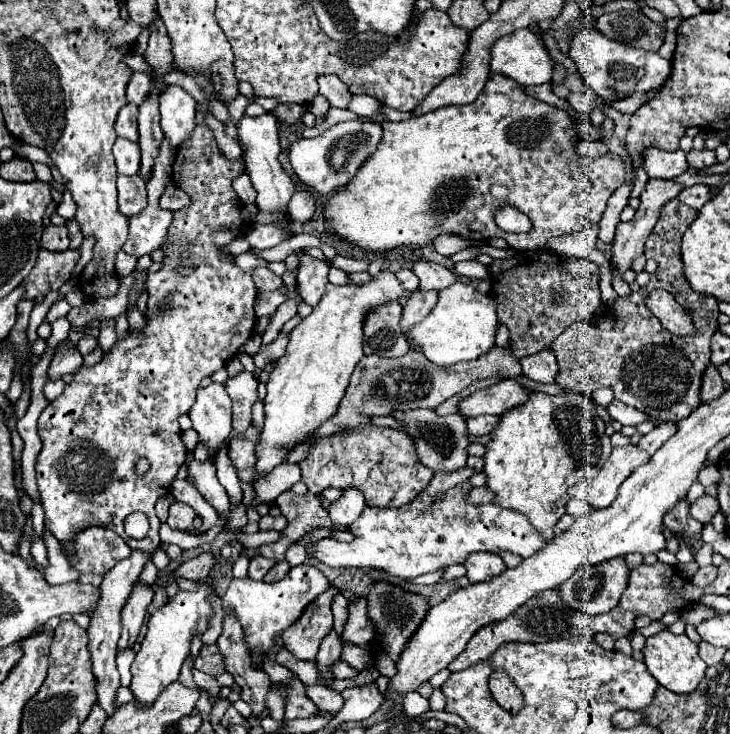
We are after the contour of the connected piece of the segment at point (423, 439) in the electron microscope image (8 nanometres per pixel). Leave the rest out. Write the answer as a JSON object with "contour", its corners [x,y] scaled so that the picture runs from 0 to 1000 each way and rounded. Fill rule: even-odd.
{"contour":[[[562,557],[562,560],[537,560],[534,568],[540,568],[556,593],[567,598],[570,620],[578,634],[589,636],[592,642],[622,642],[638,634],[641,614],[638,609],[644,606],[641,587],[638,587],[638,571],[627,563],[603,568],[595,557]]]}

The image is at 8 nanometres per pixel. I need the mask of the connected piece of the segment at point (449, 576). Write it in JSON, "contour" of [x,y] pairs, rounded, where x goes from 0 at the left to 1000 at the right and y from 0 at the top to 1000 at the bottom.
{"contour":[[[616,770],[616,772],[611,772],[608,775],[608,783],[605,783],[605,794],[614,794],[614,792],[622,792],[622,789],[627,789],[627,786],[633,786],[638,781],[638,775],[636,775],[636,770]]]}

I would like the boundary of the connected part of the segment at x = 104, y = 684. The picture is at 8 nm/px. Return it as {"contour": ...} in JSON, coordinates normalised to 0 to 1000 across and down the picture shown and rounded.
{"contour":[[[184,748],[178,753],[178,759],[162,764],[159,772],[145,781],[145,786],[142,786],[142,792],[137,797],[137,805],[140,805],[137,824],[129,832],[129,841],[126,841],[123,854],[121,854],[121,871],[123,871],[121,873],[121,887],[123,887],[123,895],[126,895],[126,914],[129,914],[129,922],[132,922],[134,958],[148,974],[153,974],[159,969],[156,950],[159,950],[159,941],[164,936],[164,917],[159,911],[159,876],[164,871],[164,830],[173,822],[173,811],[178,811],[178,800],[186,794],[186,789],[192,786],[195,775],[205,764],[208,764],[208,753]]]}

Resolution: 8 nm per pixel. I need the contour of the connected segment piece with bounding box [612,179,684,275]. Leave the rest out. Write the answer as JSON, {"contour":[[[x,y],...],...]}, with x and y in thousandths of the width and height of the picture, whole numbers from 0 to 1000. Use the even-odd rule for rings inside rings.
{"contour":[[[890,244],[890,247],[885,249],[885,257],[882,257],[879,266],[877,266],[877,274],[879,274],[879,277],[877,277],[877,282],[871,285],[868,298],[860,301],[860,304],[849,304],[847,312],[844,312],[844,323],[841,323],[841,334],[838,334],[838,358],[844,358],[844,366],[847,366],[849,375],[866,361],[866,353],[868,353],[868,350],[874,350],[874,347],[882,345],[882,328],[888,326],[890,315],[896,312],[907,282],[910,282],[918,271],[923,271],[934,257],[937,257],[937,252],[932,252],[932,249],[926,249],[926,247]]]}

